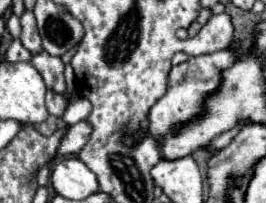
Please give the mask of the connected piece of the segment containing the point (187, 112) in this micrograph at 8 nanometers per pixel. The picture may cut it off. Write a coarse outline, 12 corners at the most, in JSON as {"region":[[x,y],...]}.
{"region":[[230,49],[174,65],[168,89],[150,109],[148,131],[160,139],[198,117]]}

